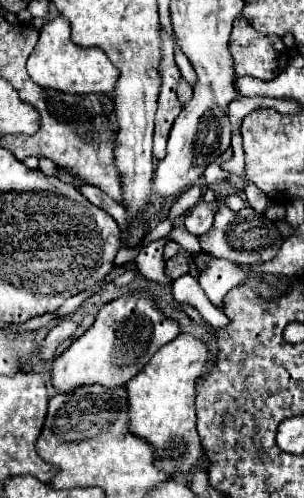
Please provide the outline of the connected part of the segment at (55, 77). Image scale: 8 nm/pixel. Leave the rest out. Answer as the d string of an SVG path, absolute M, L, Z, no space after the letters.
M57 17L41 27L39 41L27 59L27 71L31 79L41 87L51 87L73 95L89 95L89 93L113 95L113 87L117 85L119 79L117 67L113 67L113 63L101 49L83 49L71 43L69 33L71 25L65 17Z

